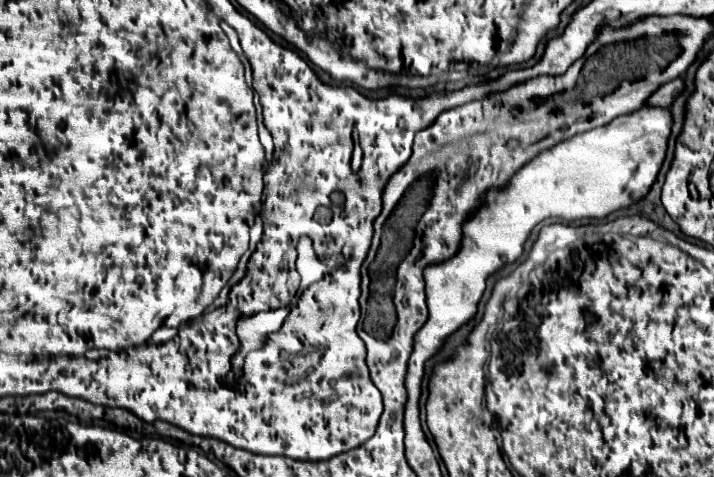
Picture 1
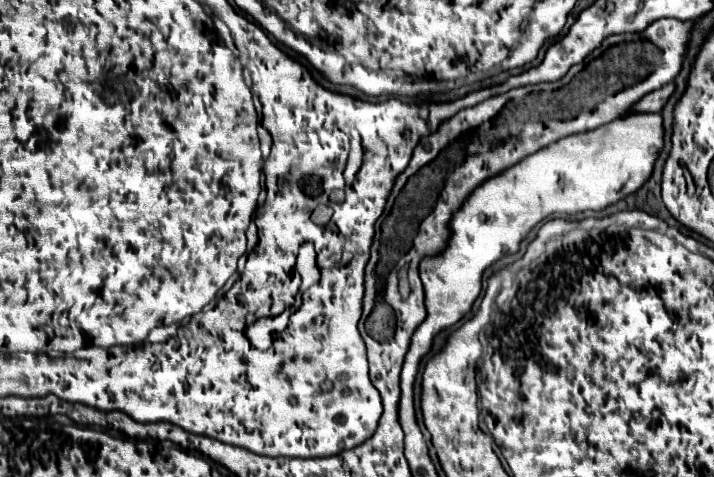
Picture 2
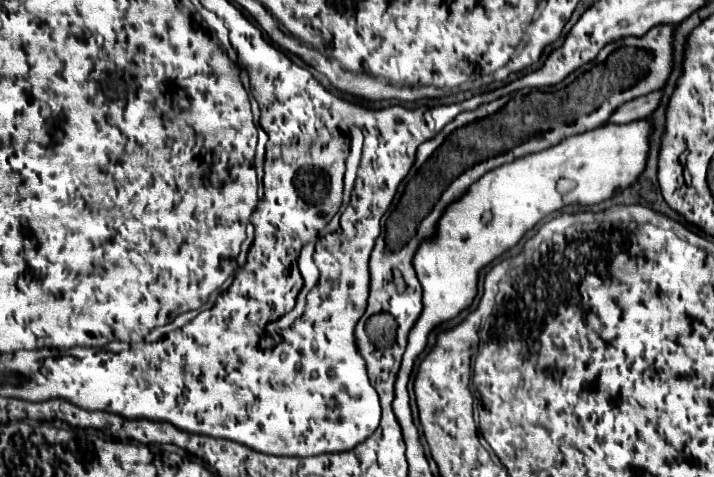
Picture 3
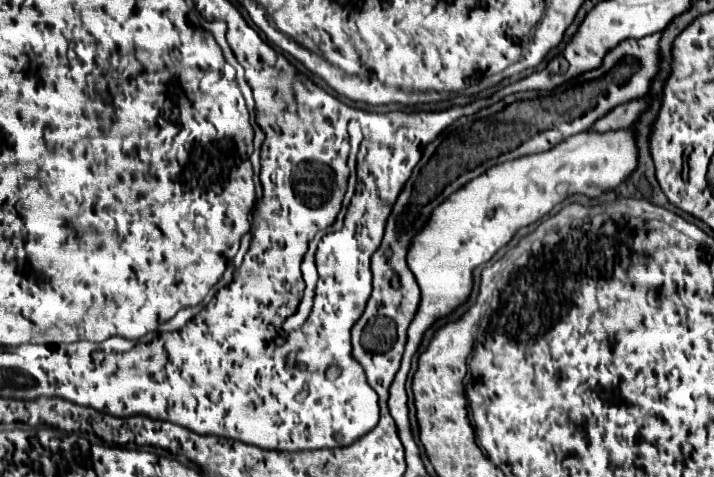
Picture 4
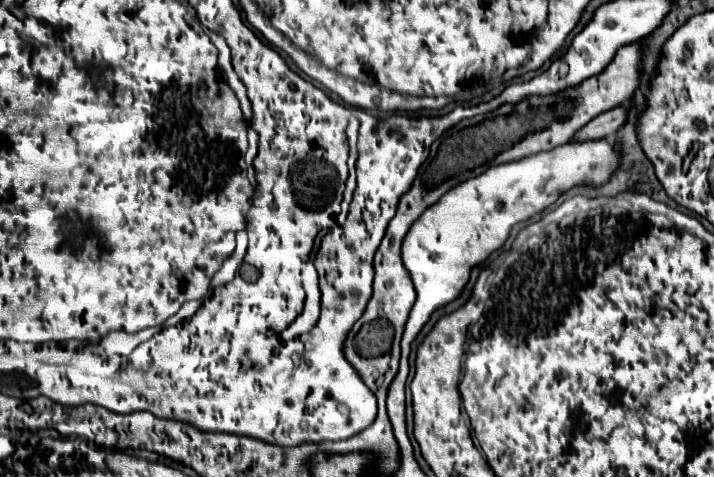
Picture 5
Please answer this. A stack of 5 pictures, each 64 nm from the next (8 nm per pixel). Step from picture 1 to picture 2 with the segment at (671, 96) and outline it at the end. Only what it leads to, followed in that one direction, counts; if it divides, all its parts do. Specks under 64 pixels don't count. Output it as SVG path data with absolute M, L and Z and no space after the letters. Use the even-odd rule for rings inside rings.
M666 84L664 88L646 94L646 96L632 108L632 112L660 112L660 110L664 108L664 104L668 102L668 98L672 96L674 90L676 90L676 84Z

